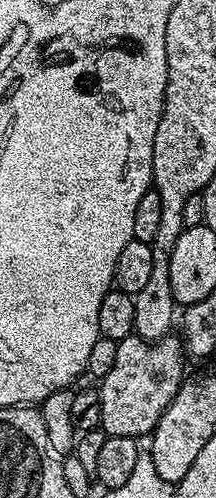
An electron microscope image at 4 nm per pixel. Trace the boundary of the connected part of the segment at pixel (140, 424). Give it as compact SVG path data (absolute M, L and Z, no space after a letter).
M136 336L124 338L117 343L115 365L105 378L100 379L99 393L103 404L100 429L108 437L127 436L144 439L152 435L159 424L167 404L179 392L187 377L187 355L180 337L166 336L157 342L145 342Z

